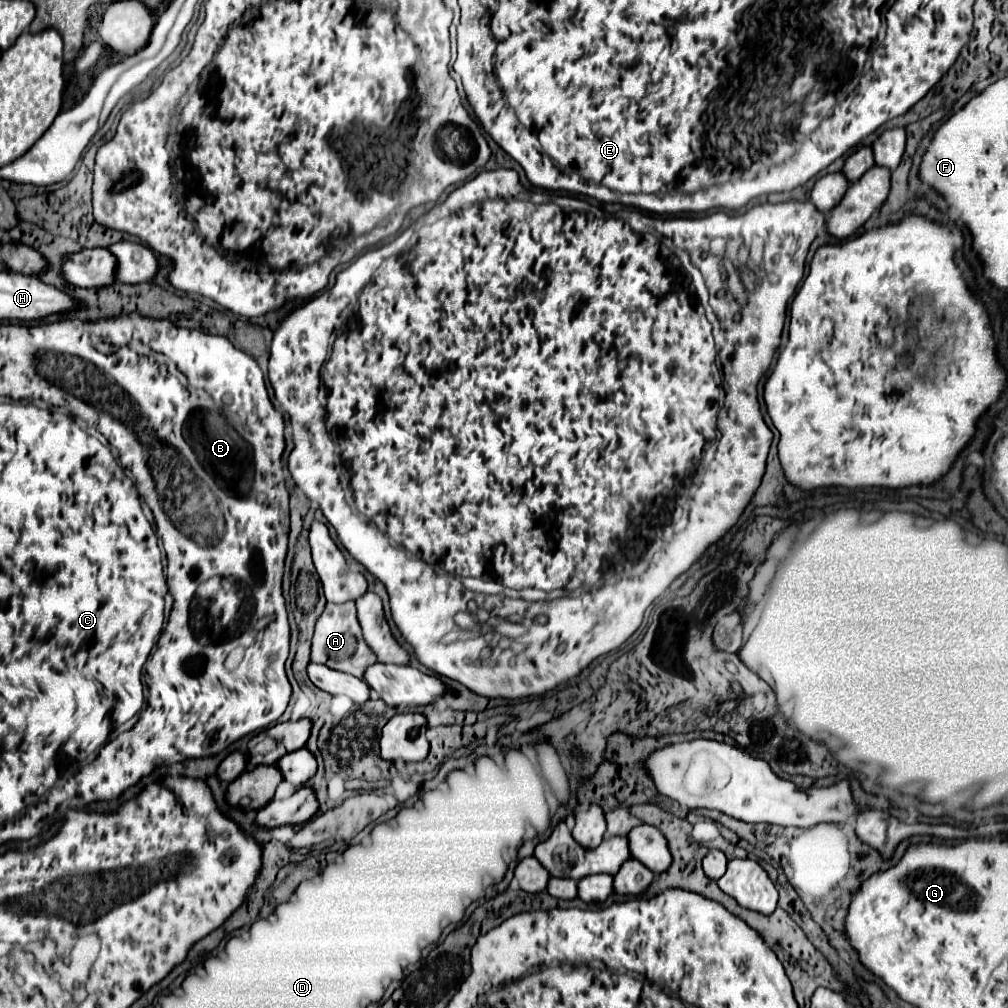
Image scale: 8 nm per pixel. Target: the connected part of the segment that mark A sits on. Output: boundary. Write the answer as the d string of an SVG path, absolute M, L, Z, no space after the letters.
M353 601L343 603L343 605L335 605L335 603L327 603L325 605L325 611L319 617L317 625L315 625L313 647L311 647L311 661L327 665L327 667L331 667L335 671L357 675L357 677L363 677L365 669L371 667L373 663L377 663L377 655L363 641Z

